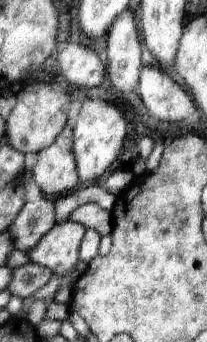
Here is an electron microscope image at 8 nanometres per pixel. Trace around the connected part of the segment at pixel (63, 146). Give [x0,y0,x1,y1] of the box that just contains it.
[31,125,78,198]

